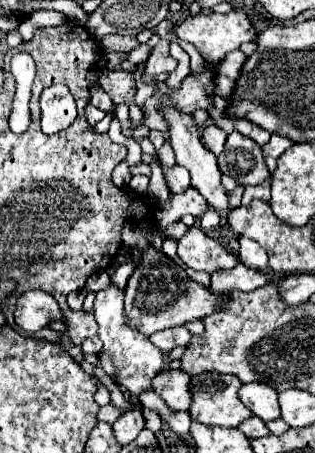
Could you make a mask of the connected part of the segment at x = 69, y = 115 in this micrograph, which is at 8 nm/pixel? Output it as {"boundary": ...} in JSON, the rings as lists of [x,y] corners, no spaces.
{"boundary":[[[51,85],[41,95],[41,129],[45,135],[67,129],[77,117],[77,105],[65,85]]]}

